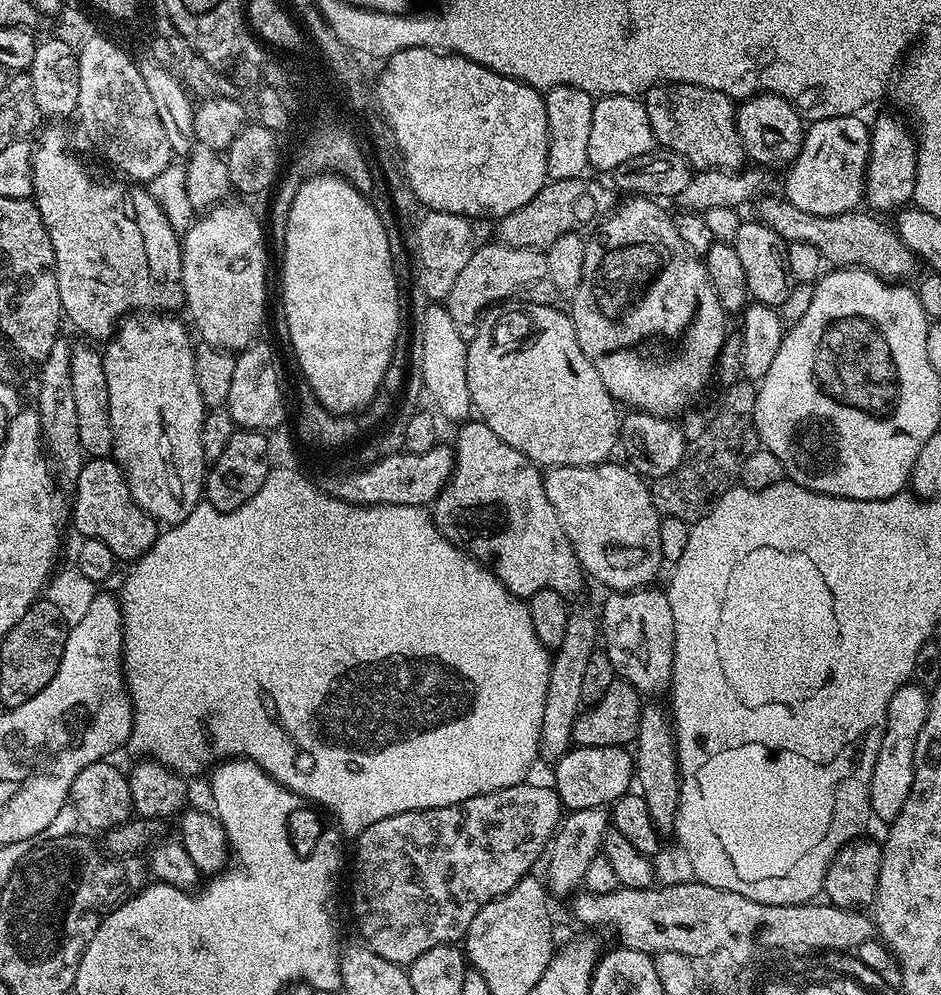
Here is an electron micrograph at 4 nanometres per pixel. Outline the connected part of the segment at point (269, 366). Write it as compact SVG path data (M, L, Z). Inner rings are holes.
M253 342L243 349L236 356L234 362L234 375L232 376L232 384L230 386L230 398L227 402L227 410L230 418L236 423L237 429L247 430L249 432L263 432L272 434L272 431L279 426L284 420L284 415L289 415L290 408L284 405L284 388L280 385L280 368L276 365L278 352L271 344L260 344L261 342Z

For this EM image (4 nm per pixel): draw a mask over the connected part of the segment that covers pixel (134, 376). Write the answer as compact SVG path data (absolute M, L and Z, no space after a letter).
M172 314L129 315L120 321L114 335L102 348L110 426L114 434L112 456L126 478L126 486L130 486L134 502L164 526L181 524L201 503L206 475L202 454L202 422L206 409L202 394L198 394L198 378L194 378L193 337L189 325L176 318Z

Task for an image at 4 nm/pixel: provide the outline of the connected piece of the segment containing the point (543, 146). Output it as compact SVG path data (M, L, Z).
M407 48L398 54L389 56L380 72L380 81L374 84L374 100L383 113L390 129L394 130L400 158L403 160L403 173L407 177L409 187L417 201L424 203L425 209L433 212L449 212L475 218L475 216L493 216L499 218L506 214L514 214L514 210L522 210L538 190L549 183L548 175L548 123L546 122L546 106L541 89L532 88L520 80L512 80L509 76L498 74L478 62L468 60L465 56L457 56L441 52L434 48Z

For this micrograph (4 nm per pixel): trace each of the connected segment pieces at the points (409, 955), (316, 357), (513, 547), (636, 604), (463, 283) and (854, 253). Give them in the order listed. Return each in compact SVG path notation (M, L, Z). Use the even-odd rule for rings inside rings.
M525 782L523 784L515 784L509 788L502 790L494 790L486 794L478 794L474 798L466 798L466 802L458 802L450 806L438 806L437 808L427 808L426 810L414 810L413 812L403 812L402 814L394 814L390 818L382 818L382 822L374 822L374 826L366 826L366 830L362 830L360 835L355 837L356 853L351 853L350 864L352 860L352 916L356 919L356 928L360 931L359 939L363 941L367 947L372 948L382 958L386 958L386 962L394 962L401 966L407 966L415 962L418 958L422 958L422 954L426 954L426 950L434 950L434 946L442 946L443 944L456 944L463 941L464 936L468 933L470 922L474 922L474 914L478 914L478 910L482 910L482 906L486 906L486 902L496 900L502 894L506 894L510 890L514 890L514 886L518 886L518 882L523 876L529 875L533 871L532 867L536 864L536 859L545 855L546 849L549 847L550 841L556 835L556 829L562 823L562 805L555 787L548 786L543 788L540 784L532 784L533 782Z
M317 174L309 176L301 184L298 194L294 194L294 202L288 211L288 223L284 227L284 265L280 268L280 296L284 299L284 314L282 320L290 328L290 342L295 348L294 362L300 367L299 375L309 384L310 389L320 401L326 411L334 416L347 417L367 409L376 399L376 392L380 388L383 376L390 366L392 347L398 338L402 327L402 313L399 310L399 288L396 285L394 270L391 269L390 246L386 244L387 236L381 219L375 213L368 198L362 195L352 183L339 174Z
M483 422L472 423L459 425L460 433L454 443L456 469L434 502L436 527L452 544L461 544L471 549L477 561L488 562L488 559L492 559L490 564L496 577L508 587L513 596L529 598L543 588L552 588L563 594L578 591L582 569L562 530L562 522L558 522L554 506L550 506L550 498L546 498L541 469L518 450L506 446L506 442L502 442L502 438L498 438L490 426Z
M656 586L647 588L637 588L634 592L612 592L604 600L604 609L598 613L599 635L602 637L602 651L610 658L610 662L614 666L617 677L624 680L630 686L634 686L637 692L648 698L660 698L660 696L669 691L672 687L672 667L674 666L674 646L676 645L676 635L674 634L674 610L670 610L670 602L668 601L667 591L656 589ZM632 615L636 620L636 636L632 636Z
M499 242L484 244L481 248L479 245L473 251L470 262L466 262L462 274L458 274L457 280L454 281L446 307L450 318L454 318L454 326L460 328L462 338L467 342L472 339L473 329L477 327L485 310L504 302L499 300L504 300L523 288L532 288L535 284L535 303L552 304L557 299L558 294L554 290L554 282L550 282L550 270L546 266L546 258L541 249L511 248Z
M859 115L835 116L832 120L831 129L822 134L823 138L817 142L813 152L811 152L811 145L804 143L802 150L796 155L795 160L790 165L799 170L801 174L808 173L810 176L820 174L823 176L826 193L830 192L832 196L835 196L835 208L831 209L828 214L832 218L806 213L804 210L798 209L791 199L785 198L783 195L781 197L768 196L769 194L761 195L755 201L754 207L756 207L756 212L754 212L754 216L760 223L770 226L770 230L774 230L774 234L778 234L786 242L794 244L798 242L806 242L817 246L828 244L831 242L832 236L838 235L843 228L848 228L847 263L857 268L867 268L869 272L874 272L877 276L883 276L889 282L900 282L905 279L903 276L910 275L918 267L916 255L906 246L906 242L902 242L902 238L897 234L895 227L891 223L883 224L879 220L881 218L879 215L870 214L872 216L867 216L864 212L848 212L851 208L856 208L859 204L862 204L862 201L865 199L865 176L868 173L868 159L871 154L870 128L867 123L864 125L860 119ZM836 142L838 145L848 148L841 156L834 152L833 144Z

